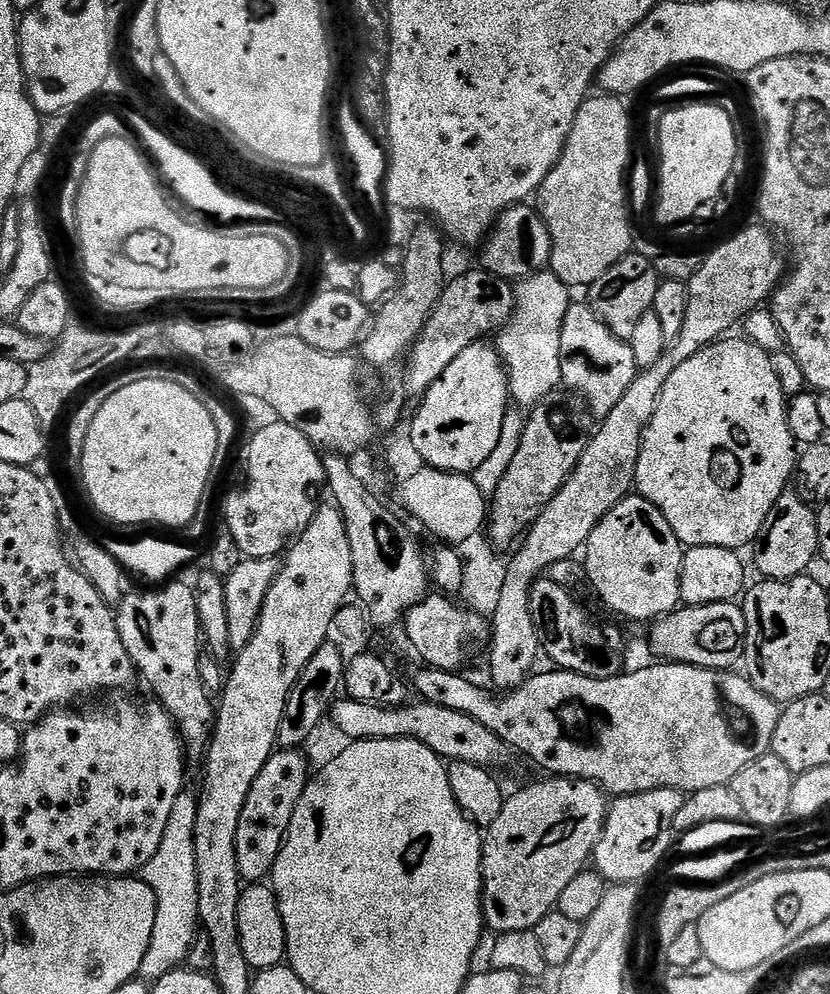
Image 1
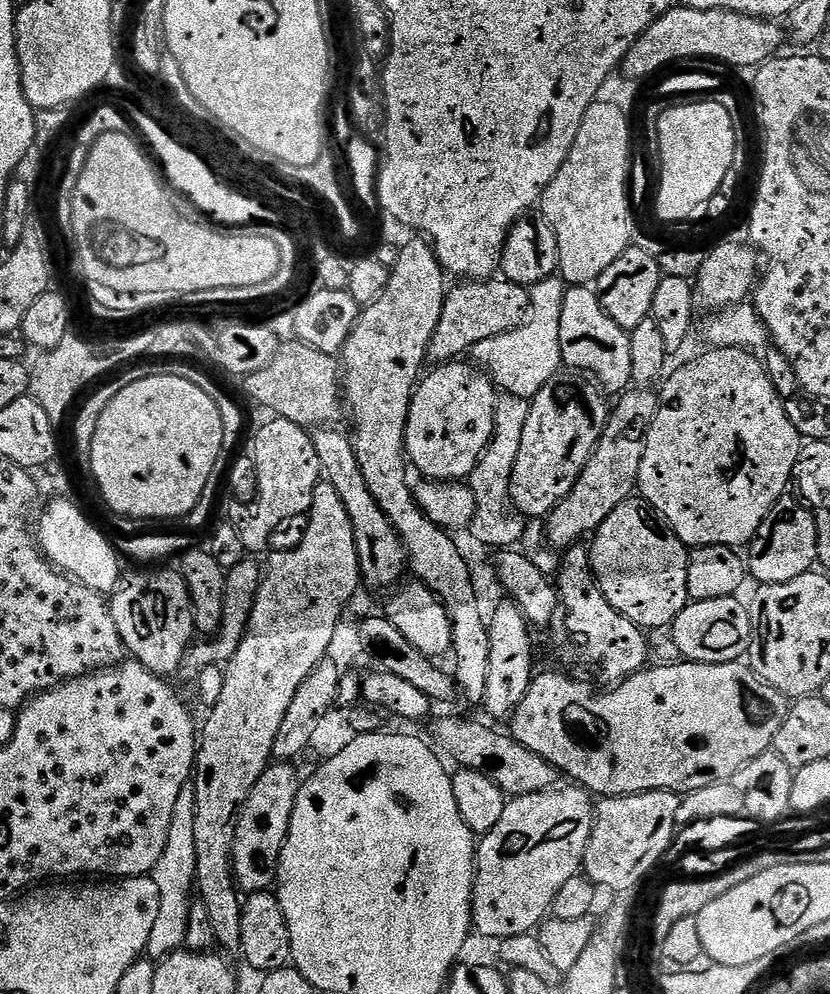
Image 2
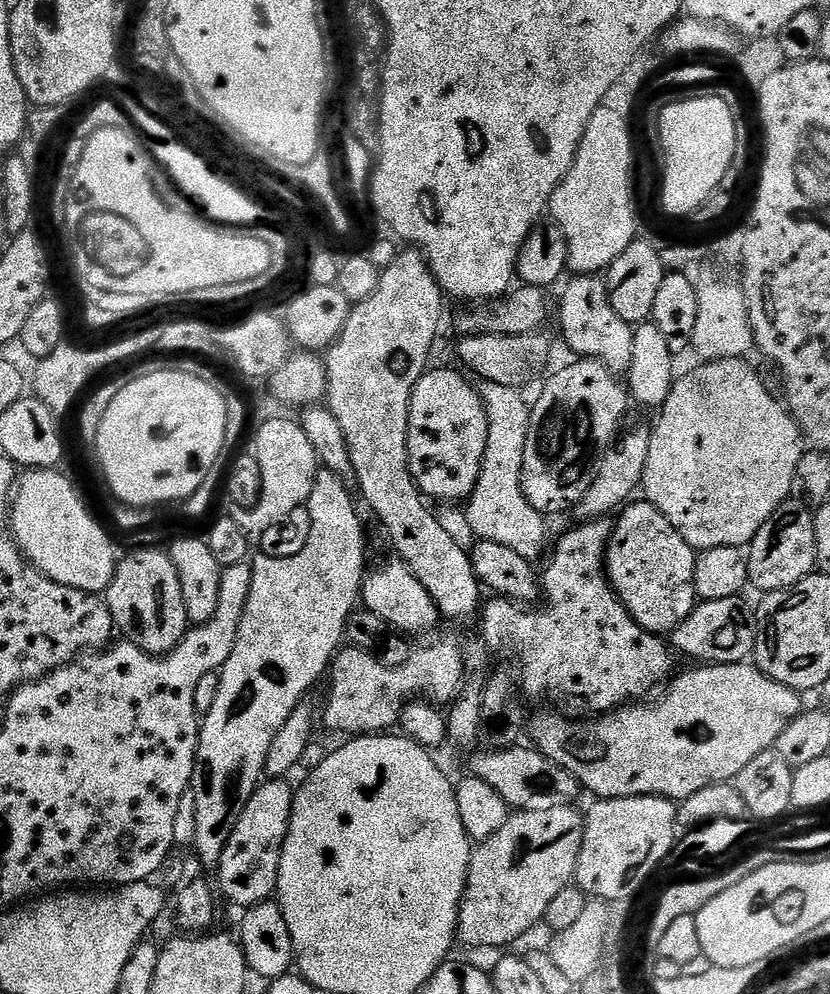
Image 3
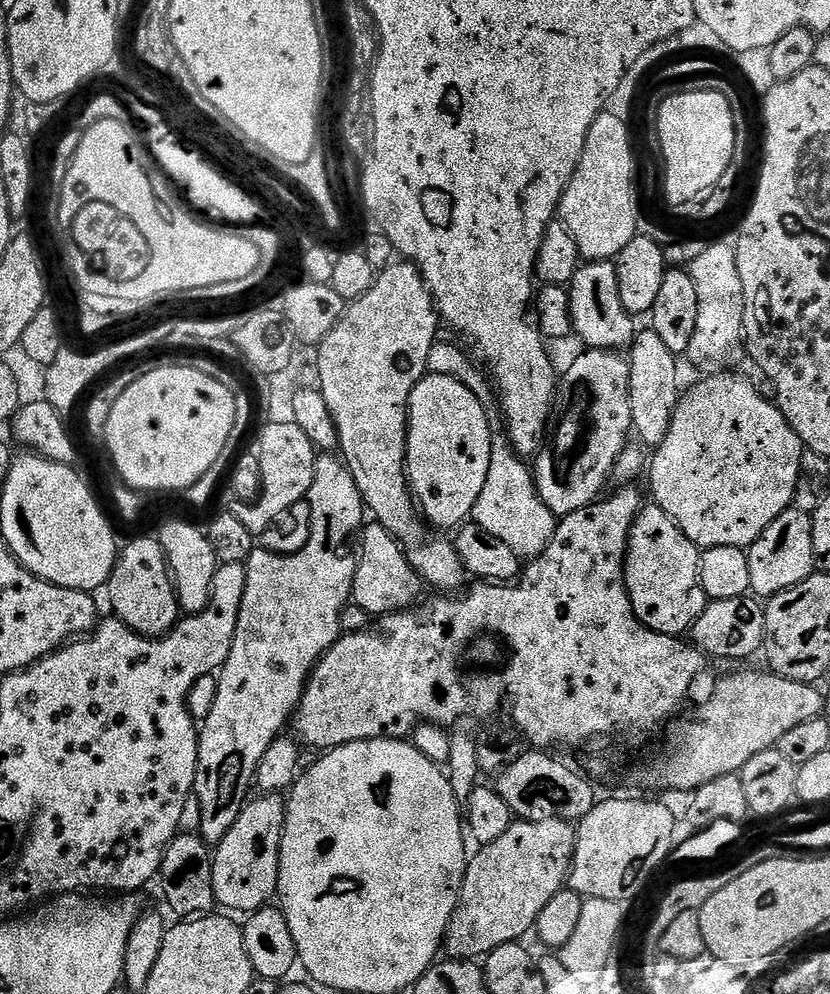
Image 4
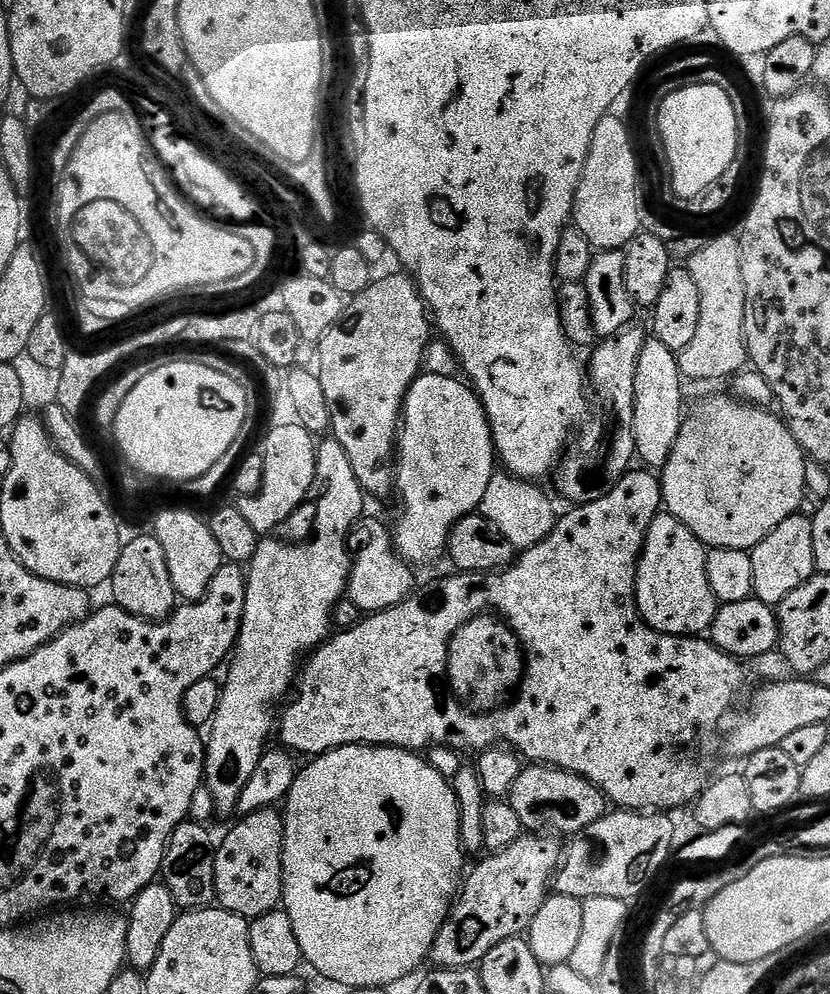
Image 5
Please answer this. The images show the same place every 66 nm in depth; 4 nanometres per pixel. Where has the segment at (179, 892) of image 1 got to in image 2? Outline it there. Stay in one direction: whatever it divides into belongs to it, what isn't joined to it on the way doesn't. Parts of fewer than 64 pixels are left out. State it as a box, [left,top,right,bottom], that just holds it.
[146,782,196,962]

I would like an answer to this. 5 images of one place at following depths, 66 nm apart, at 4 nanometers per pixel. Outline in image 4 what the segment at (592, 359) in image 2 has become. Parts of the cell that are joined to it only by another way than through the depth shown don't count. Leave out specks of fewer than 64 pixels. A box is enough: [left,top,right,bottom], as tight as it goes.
[568,260,637,350]

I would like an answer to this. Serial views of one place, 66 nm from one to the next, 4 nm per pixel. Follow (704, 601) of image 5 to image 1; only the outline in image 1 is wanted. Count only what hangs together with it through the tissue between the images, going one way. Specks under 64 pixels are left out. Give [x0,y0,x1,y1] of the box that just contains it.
[582,494,685,622]

